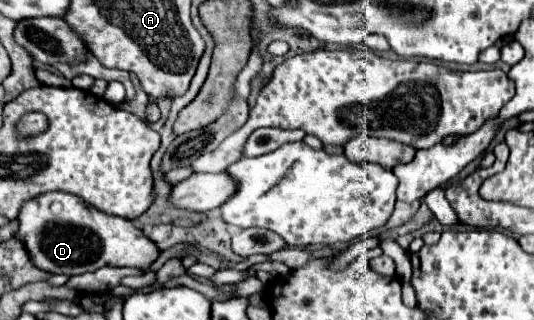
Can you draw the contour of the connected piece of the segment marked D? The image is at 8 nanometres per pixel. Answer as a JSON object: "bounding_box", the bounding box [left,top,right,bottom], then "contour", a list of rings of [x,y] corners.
{"bounding_box":[18,192,160,276],"contour":[[[46,192],[34,200],[26,200],[18,212],[18,236],[36,268],[50,274],[74,276],[96,272],[102,266],[132,266],[144,270],[160,254],[156,244],[130,220],[98,212],[68,192]]]}

